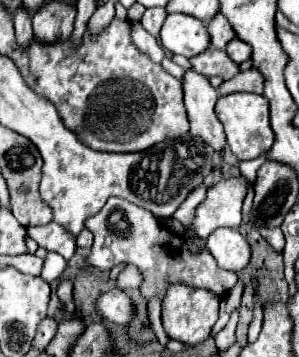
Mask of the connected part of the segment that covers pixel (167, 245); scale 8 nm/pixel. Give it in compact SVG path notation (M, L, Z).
M111 197L105 203L105 207L97 213L97 217L87 219L85 227L95 235L95 243L91 247L91 255L87 263L91 267L97 267L97 263L133 263L137 265L145 275L145 281L141 285L141 293L145 299L151 299L153 295L163 297L171 281L185 283L191 287L211 289L221 297L227 295L237 283L237 273L221 269L209 251L201 251L199 255L189 253L185 239L169 233L157 221L157 217L151 215L147 209L131 201L125 201L121 197Z

